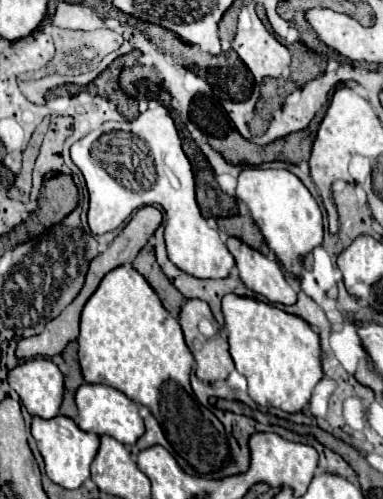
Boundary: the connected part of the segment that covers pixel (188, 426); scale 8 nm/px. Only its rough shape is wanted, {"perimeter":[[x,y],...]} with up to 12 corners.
{"perimeter":[[129,263],[85,303],[87,383],[149,407],[201,475],[229,455],[179,321]]}

